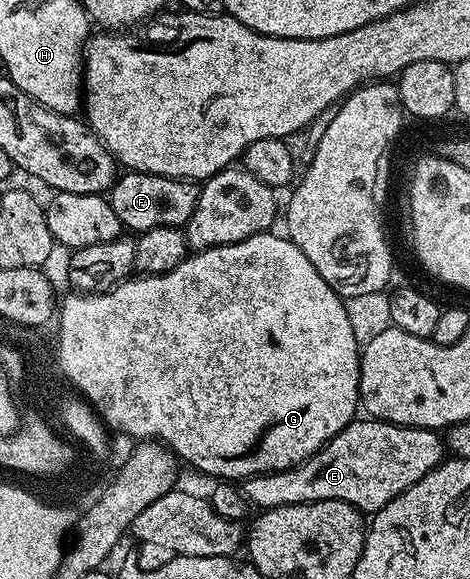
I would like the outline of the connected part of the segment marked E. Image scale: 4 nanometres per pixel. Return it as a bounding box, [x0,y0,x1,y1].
[241,416,445,512]

